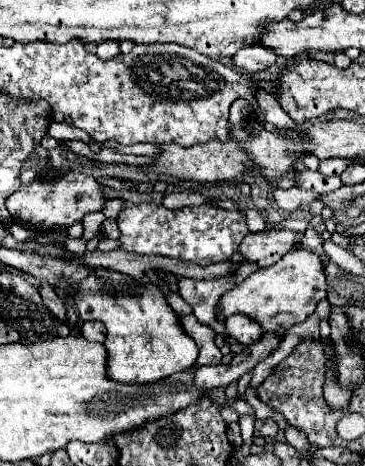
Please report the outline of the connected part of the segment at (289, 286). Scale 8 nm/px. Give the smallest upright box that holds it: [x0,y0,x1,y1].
[215,248,325,334]

